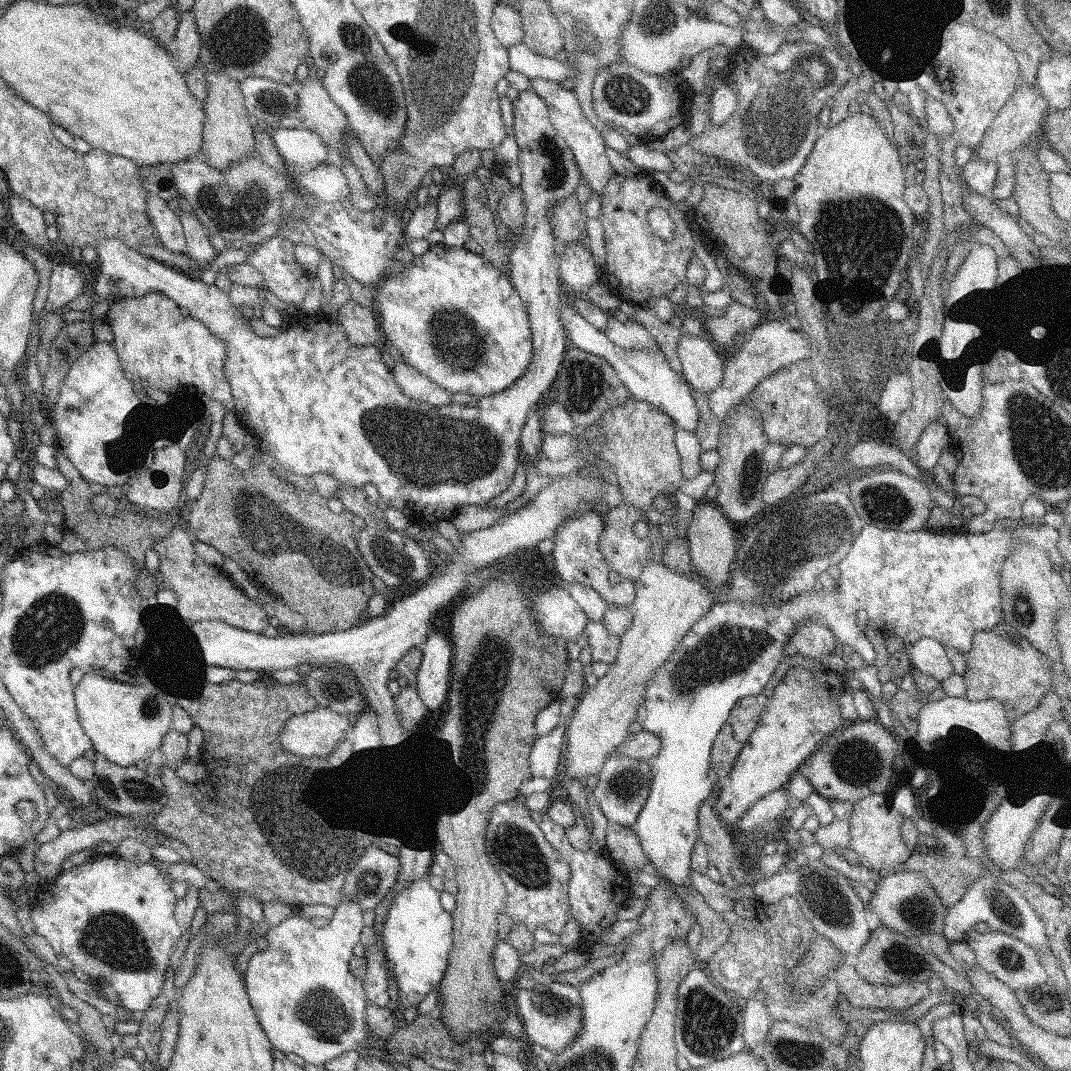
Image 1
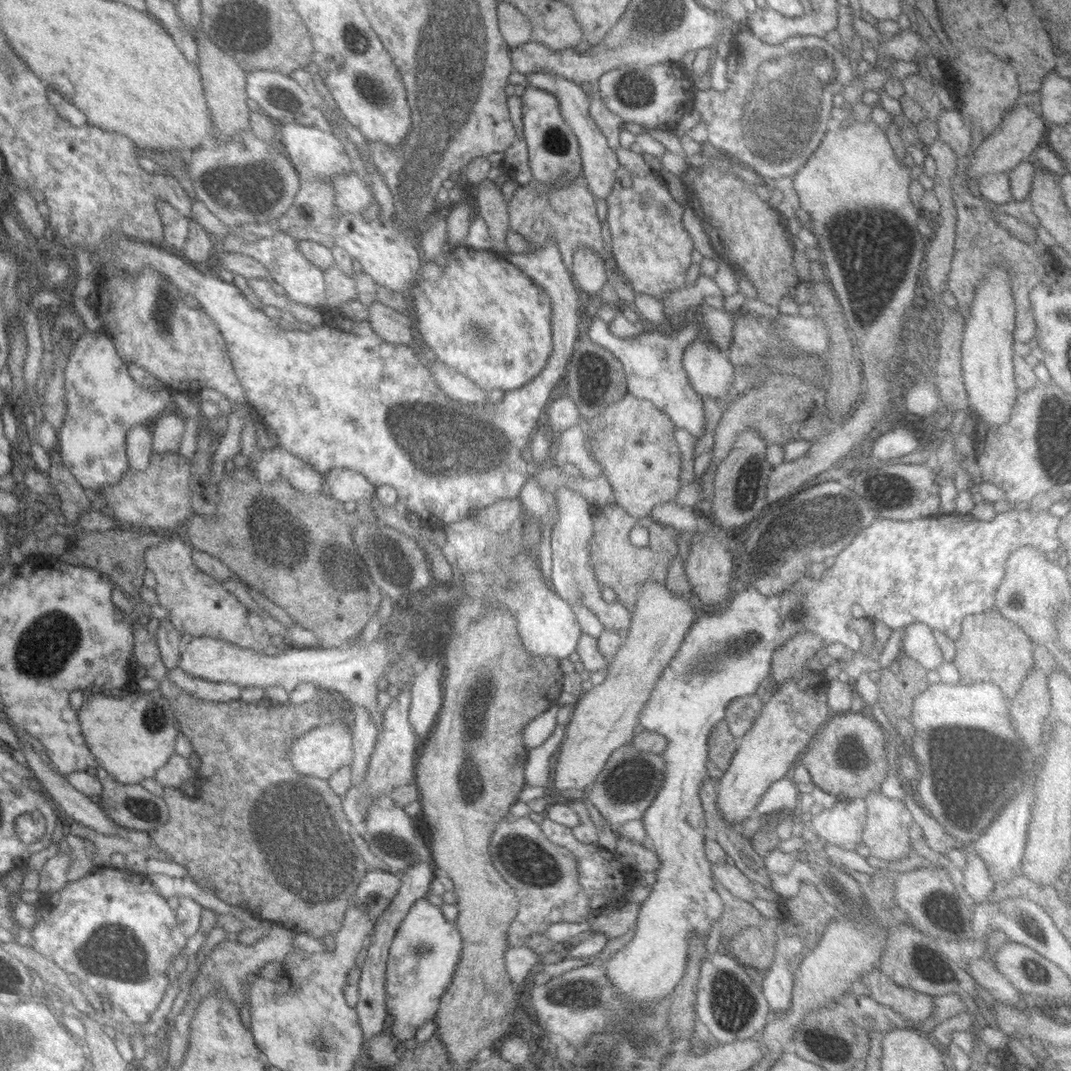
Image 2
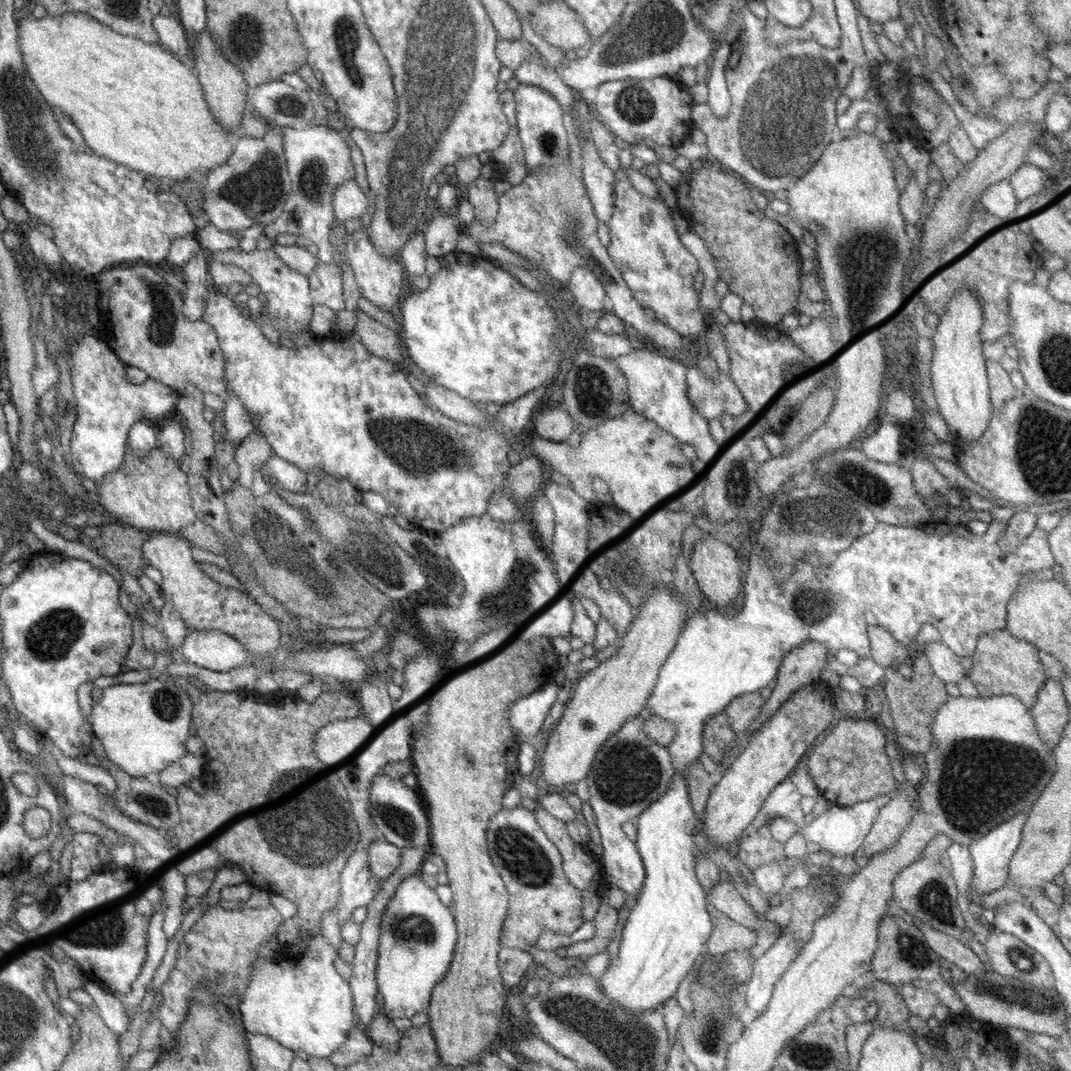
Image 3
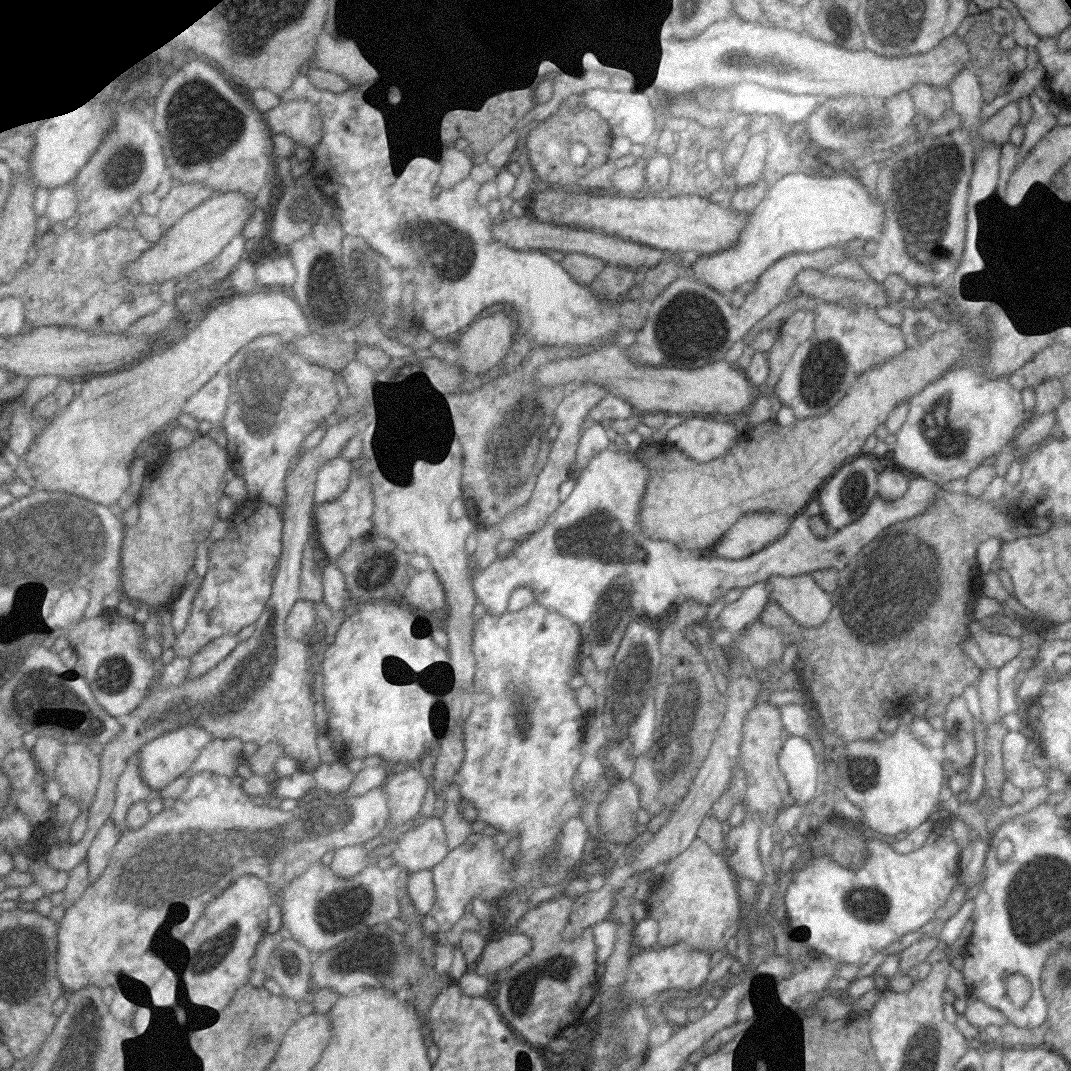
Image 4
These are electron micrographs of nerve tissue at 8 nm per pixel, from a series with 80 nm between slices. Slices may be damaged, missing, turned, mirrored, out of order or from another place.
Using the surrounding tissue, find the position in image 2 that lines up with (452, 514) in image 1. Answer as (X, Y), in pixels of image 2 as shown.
(464, 516)

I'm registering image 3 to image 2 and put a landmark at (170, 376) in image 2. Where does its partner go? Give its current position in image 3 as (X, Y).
(170, 383)

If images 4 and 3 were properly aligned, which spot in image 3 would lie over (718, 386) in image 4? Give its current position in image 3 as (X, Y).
(564, 762)

